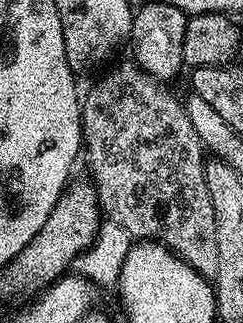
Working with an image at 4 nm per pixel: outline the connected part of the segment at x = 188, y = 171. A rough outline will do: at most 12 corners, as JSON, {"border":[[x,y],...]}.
{"border":[[127,60],[82,104],[109,221],[207,280],[216,216],[183,99]]}

